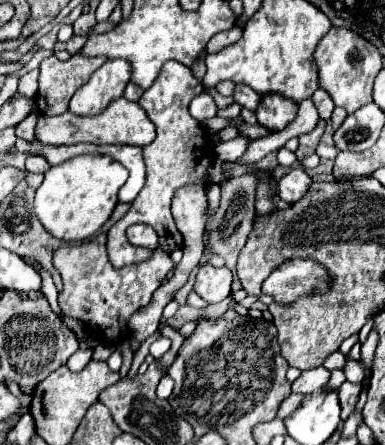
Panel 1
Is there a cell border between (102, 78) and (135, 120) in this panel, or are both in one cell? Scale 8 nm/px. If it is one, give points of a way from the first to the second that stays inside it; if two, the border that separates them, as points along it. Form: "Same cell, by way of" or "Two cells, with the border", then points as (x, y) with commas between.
Two cells, with the border (69, 111), (80, 116), (97, 116), (107, 108), (107, 105), (112, 100), (123, 97)

